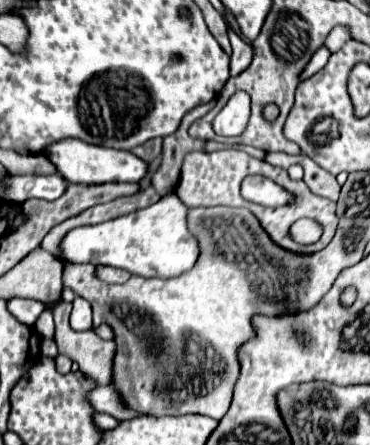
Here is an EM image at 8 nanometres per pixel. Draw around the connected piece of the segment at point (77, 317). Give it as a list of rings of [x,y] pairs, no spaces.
[[[76,305],[76,311],[72,313],[72,329],[76,331],[86,331],[86,329],[94,329],[92,327],[92,311],[90,305]]]

